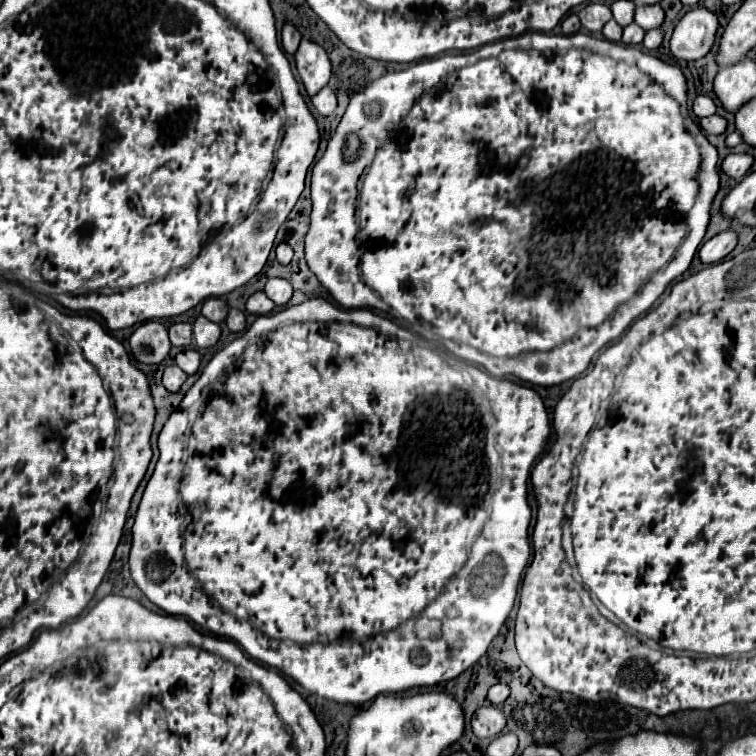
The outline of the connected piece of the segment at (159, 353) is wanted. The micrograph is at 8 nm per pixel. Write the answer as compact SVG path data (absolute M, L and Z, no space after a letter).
M161 322L141 324L129 338L129 348L135 360L145 364L159 364L171 350L167 328Z

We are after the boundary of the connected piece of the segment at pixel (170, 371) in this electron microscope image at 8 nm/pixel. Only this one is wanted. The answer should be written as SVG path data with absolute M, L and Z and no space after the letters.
M175 364L167 366L165 372L163 372L163 386L169 392L177 392L185 380L187 380L187 374L179 366L175 366Z

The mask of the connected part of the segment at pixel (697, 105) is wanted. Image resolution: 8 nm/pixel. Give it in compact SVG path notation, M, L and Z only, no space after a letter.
M697 96L693 102L693 114L703 118L703 116L711 116L715 114L715 104L709 96Z

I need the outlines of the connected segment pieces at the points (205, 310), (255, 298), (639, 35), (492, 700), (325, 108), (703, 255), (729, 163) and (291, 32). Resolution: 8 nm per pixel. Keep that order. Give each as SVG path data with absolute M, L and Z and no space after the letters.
M207 298L201 308L201 314L211 322L223 322L227 312L229 312L229 306L221 298Z
M255 292L249 300L247 300L247 310L253 314L269 314L275 308L275 304L267 298L265 292Z
M631 22L629 26L623 28L623 38L621 38L621 44L627 44L627 46L639 46L643 42L643 30L641 26L637 26L635 22Z
M495 684L495 686L489 688L487 700L489 700L489 704L499 706L499 704L503 704L503 702L507 700L507 696L509 696L509 686L505 686L505 684Z
M325 86L317 96L311 98L313 102L313 108L321 114L321 116L331 116L337 108L337 98L333 94L333 90L329 86Z
M727 230L717 234L715 238L711 238L709 242L705 242L699 250L699 260L703 264L713 264L713 262L721 262L737 244L737 234Z
M729 154L721 162L721 172L725 172L727 176L731 176L735 180L741 180L751 164L753 164L753 158L749 154Z
M285 24L283 34L281 34L281 44L283 44L285 52L287 54L295 54L297 48L299 48L299 42L301 42L301 34L297 34L295 26L293 24Z

